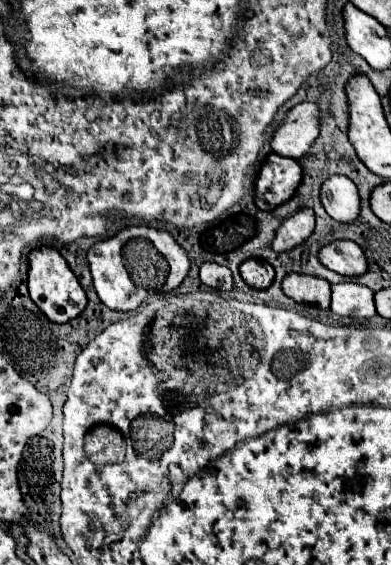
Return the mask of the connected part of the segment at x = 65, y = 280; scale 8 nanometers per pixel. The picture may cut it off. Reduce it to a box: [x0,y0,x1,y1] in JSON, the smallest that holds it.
[27,248,87,324]

